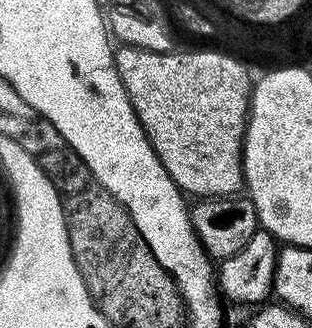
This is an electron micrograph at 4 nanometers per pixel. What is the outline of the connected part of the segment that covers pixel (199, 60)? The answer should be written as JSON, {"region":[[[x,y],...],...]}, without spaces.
{"region":[[[120,45],[115,50],[115,71],[117,72],[117,76],[121,76],[121,84],[125,88],[127,99],[133,104],[133,112],[137,116],[137,120],[141,124],[141,128],[145,132],[145,136],[157,156],[157,160],[161,160],[165,172],[169,172],[169,176],[177,183],[184,195],[190,196],[190,194],[195,194],[194,197],[196,199],[201,199],[220,198],[221,196],[229,196],[230,194],[239,194],[245,186],[243,180],[243,137],[247,131],[247,111],[251,108],[252,71],[231,52],[225,58],[216,49],[183,50],[180,54],[175,53],[168,52],[162,54],[161,52],[149,52],[148,50],[138,50],[132,46]]]}

